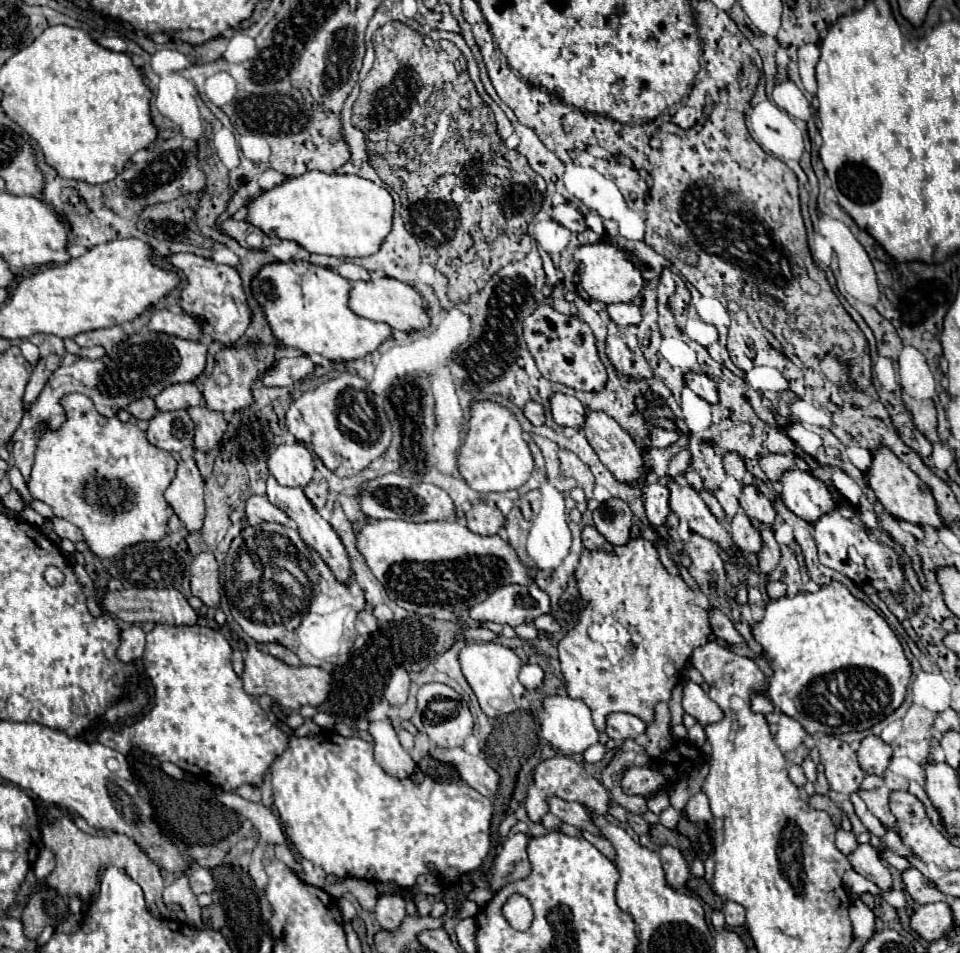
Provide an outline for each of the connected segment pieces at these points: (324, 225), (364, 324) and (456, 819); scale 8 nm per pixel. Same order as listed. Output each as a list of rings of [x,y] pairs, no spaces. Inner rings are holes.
[[[307,171],[299,177],[291,177],[281,185],[263,191],[259,197],[247,203],[245,221],[259,227],[267,237],[289,239],[307,249],[309,253],[333,255],[333,257],[369,257],[379,251],[387,233],[391,231],[393,199],[385,187],[361,179],[357,175],[327,175],[321,171]]]
[[[307,261],[269,263],[251,279],[251,295],[263,309],[275,339],[285,347],[299,349],[305,355],[319,353],[329,361],[353,361],[365,357],[391,337],[389,325],[361,319],[349,311],[347,293],[347,279]]]
[[[325,734],[319,736],[308,737],[291,737],[289,741],[289,749],[279,755],[273,763],[271,763],[271,785],[273,785],[273,805],[279,813],[281,825],[285,827],[285,835],[289,837],[289,841],[293,843],[293,847],[309,861],[321,865],[325,869],[325,873],[335,875],[335,877],[359,877],[359,879],[367,879],[367,881],[395,881],[399,887],[411,889],[417,881],[417,877],[421,873],[427,873],[425,863],[433,863],[437,869],[437,877],[441,881],[441,885],[455,885],[461,873],[473,871],[477,867],[481,867],[483,859],[489,853],[491,847],[491,813],[493,813],[493,803],[479,795],[475,789],[471,789],[465,783],[437,783],[429,777],[425,777],[425,781],[421,785],[415,785],[411,779],[399,781],[389,777],[373,759],[373,747],[365,741],[365,739],[357,739],[357,737],[343,737],[341,745],[333,743],[329,736]]]

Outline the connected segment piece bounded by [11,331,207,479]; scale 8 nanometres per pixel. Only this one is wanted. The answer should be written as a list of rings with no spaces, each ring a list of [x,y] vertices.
[[[141,331],[131,337],[127,337],[119,347],[113,351],[113,355],[105,355],[101,359],[77,359],[73,365],[59,365],[57,371],[49,377],[47,385],[43,387],[37,401],[25,411],[21,425],[17,427],[13,435],[11,455],[15,459],[15,465],[23,473],[25,479],[29,479],[31,465],[33,465],[33,453],[37,449],[39,437],[43,435],[41,423],[49,431],[61,429],[65,421],[65,411],[61,407],[61,399],[69,393],[81,393],[89,397],[97,411],[105,417],[117,415],[119,409],[125,409],[129,401],[141,399],[141,397],[155,397],[159,395],[169,383],[191,383],[195,381],[203,369],[205,369],[205,355],[207,345],[201,341],[185,341],[173,335],[165,333],[149,333]]]

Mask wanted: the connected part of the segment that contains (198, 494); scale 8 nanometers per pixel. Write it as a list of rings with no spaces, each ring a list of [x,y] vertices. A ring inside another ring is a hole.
[[[193,459],[179,461],[177,477],[165,491],[165,501],[173,507],[175,515],[187,531],[199,531],[203,527],[203,479]]]

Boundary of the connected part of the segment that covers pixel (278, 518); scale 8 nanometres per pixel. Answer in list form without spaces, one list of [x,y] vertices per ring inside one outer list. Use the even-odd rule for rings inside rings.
[[[251,495],[247,499],[245,513],[247,513],[247,517],[257,517],[261,521],[273,521],[273,523],[281,523],[281,525],[285,525],[289,521],[289,517],[281,509],[271,505],[267,497],[259,497],[259,495]]]

